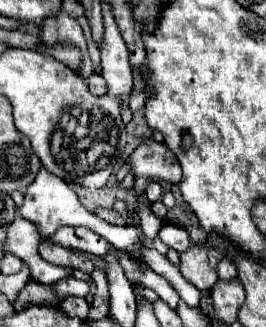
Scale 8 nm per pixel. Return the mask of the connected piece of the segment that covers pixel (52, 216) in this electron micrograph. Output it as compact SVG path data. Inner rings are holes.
M40 168L36 180L28 186L26 194L24 194L24 204L20 206L20 214L22 218L30 220L32 224L36 224L40 238L50 238L58 228L62 226L84 226L94 230L96 234L100 234L106 242L110 242L114 248L118 250L132 250L138 244L138 230L134 226L112 226L110 222L90 214L78 200L78 196L74 194L74 190L60 178L56 178L54 174L50 174L46 168Z

